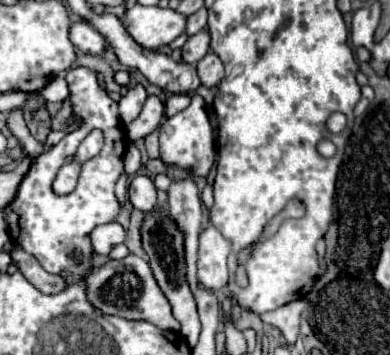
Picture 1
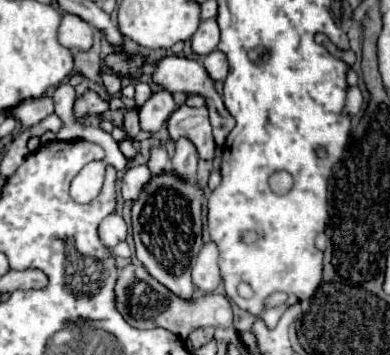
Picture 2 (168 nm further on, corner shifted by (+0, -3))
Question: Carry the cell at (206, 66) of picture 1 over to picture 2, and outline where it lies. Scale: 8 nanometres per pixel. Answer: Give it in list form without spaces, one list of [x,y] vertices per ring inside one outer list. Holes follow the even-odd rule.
[[[213,51],[203,59],[203,67],[213,81],[223,81],[227,77],[227,57],[221,51]]]

